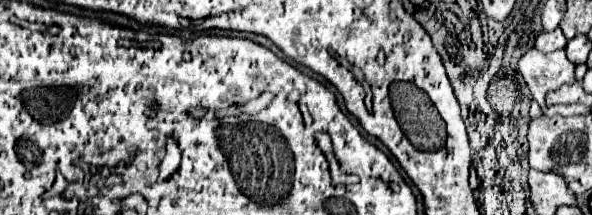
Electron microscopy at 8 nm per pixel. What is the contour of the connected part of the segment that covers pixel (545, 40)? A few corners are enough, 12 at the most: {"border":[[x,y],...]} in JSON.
{"border":[[556,31],[540,33],[534,47],[542,53],[564,49],[566,37]]}

